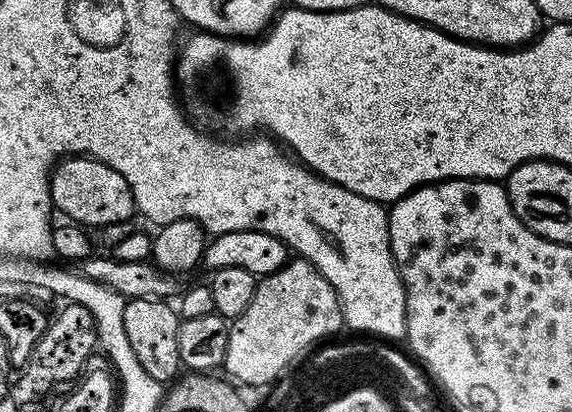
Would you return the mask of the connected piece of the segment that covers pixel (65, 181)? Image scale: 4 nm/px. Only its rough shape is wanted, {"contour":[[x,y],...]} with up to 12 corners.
{"contour":[[67,157],[50,204],[83,227],[126,223],[134,196],[120,171]]}

